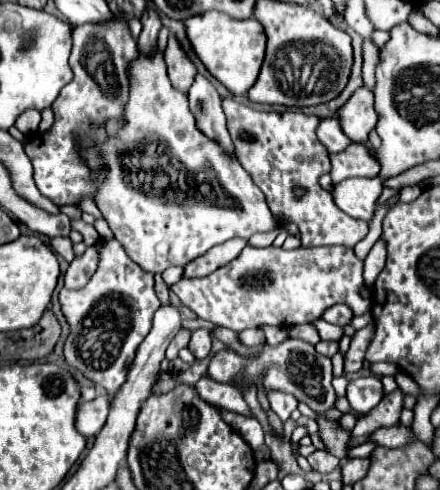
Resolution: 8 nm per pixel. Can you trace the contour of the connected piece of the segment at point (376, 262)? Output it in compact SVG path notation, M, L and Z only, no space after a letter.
M379 238L373 248L369 250L367 258L365 258L365 284L371 286L377 278L377 274L383 270L385 266L385 258L387 258L387 246L383 244L383 240Z

